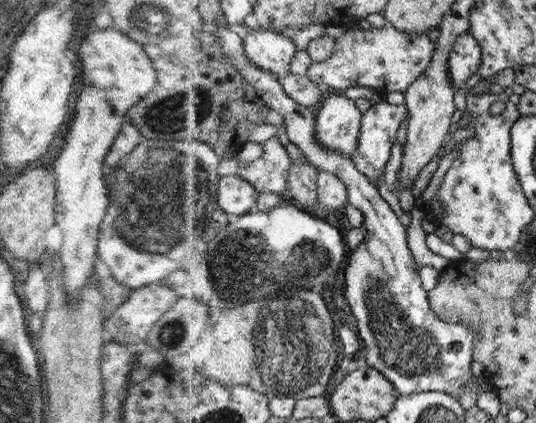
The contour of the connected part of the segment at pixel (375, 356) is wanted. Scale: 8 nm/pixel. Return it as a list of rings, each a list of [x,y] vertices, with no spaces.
[[[228,24],[228,26],[220,26],[215,32],[224,46],[225,53],[234,60],[234,63],[238,64],[249,82],[252,82],[258,88],[260,97],[265,99],[269,106],[276,109],[285,118],[291,144],[301,149],[303,154],[322,170],[338,174],[348,184],[350,204],[360,209],[366,217],[364,224],[368,233],[365,241],[357,250],[351,250],[348,268],[344,272],[346,276],[346,300],[350,303],[352,314],[358,319],[363,348],[367,350],[365,363],[384,372],[385,376],[388,376],[389,380],[396,384],[397,390],[402,395],[407,396],[419,394],[420,392],[435,391],[446,392],[458,399],[459,395],[463,394],[466,384],[470,384],[471,378],[473,378],[473,374],[470,373],[472,350],[479,336],[477,336],[477,332],[463,326],[463,323],[446,323],[433,310],[430,292],[425,290],[425,286],[423,286],[422,268],[417,264],[417,258],[413,256],[413,252],[409,248],[407,228],[401,222],[399,214],[391,208],[391,204],[383,196],[379,195],[379,188],[374,180],[371,180],[369,176],[359,170],[353,158],[329,150],[318,142],[316,137],[318,115],[313,113],[312,108],[303,106],[299,104],[299,101],[293,100],[287,94],[281,78],[276,74],[265,72],[247,56],[244,43],[245,33],[243,31]]]

